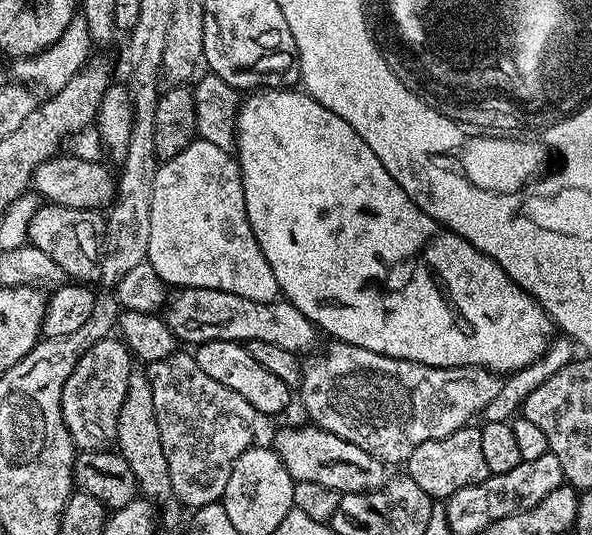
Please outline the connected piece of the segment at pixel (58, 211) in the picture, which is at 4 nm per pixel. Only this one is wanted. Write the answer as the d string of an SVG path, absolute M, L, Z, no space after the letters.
M43 203L29 223L27 240L33 247L45 251L45 255L49 255L49 259L53 259L53 263L57 263L57 267L61 267L68 278L79 283L95 283L101 275L104 224L104 214L94 209Z

